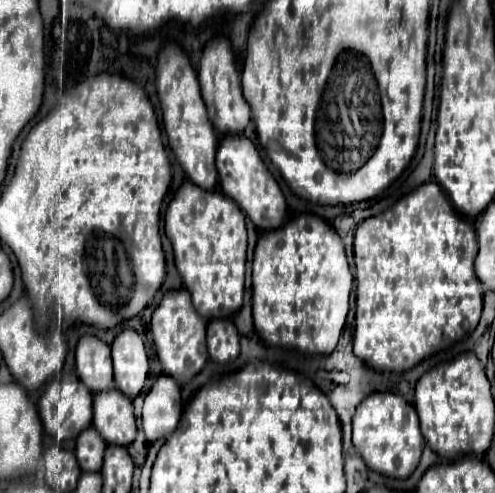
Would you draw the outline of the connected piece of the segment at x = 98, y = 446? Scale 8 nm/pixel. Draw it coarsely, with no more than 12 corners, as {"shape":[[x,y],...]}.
{"shape":[[94,426],[76,440],[82,472],[100,472],[106,442]]}

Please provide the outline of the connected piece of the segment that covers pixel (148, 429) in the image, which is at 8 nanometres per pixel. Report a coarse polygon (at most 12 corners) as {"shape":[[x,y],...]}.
{"shape":[[158,376],[144,398],[148,442],[168,438],[182,414],[180,386]]}

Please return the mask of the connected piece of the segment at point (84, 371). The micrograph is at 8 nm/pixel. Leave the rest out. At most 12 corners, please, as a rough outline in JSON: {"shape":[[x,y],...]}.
{"shape":[[80,338],[76,374],[102,392],[114,386],[110,346]]}

